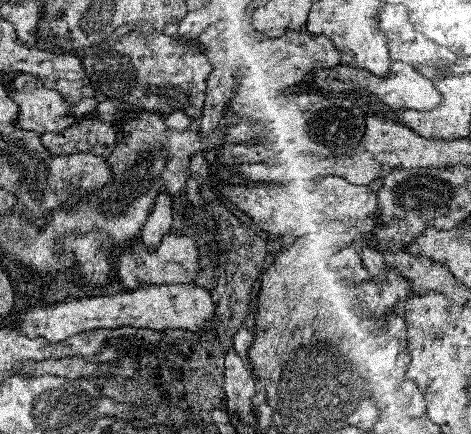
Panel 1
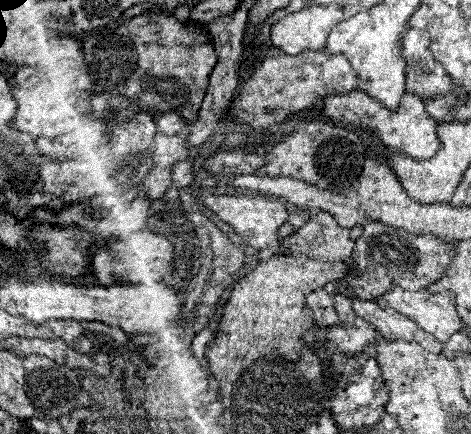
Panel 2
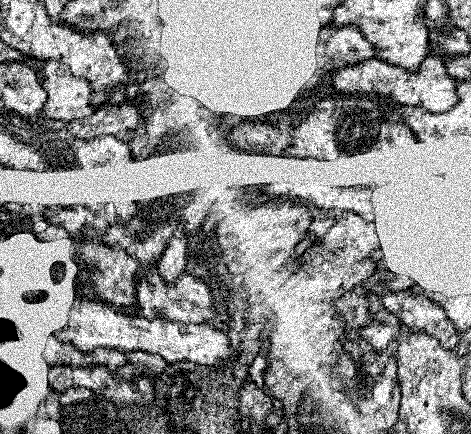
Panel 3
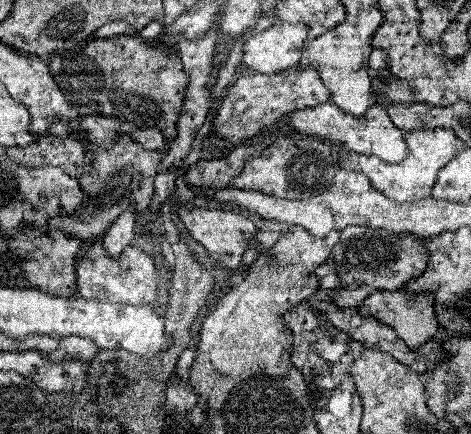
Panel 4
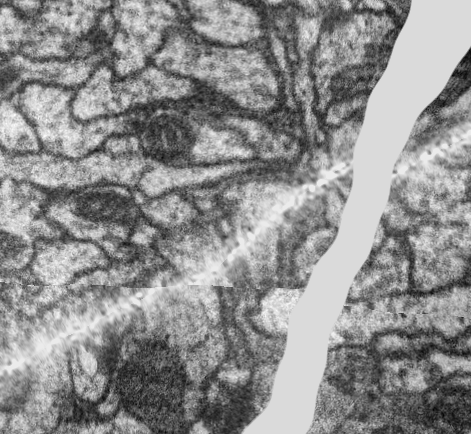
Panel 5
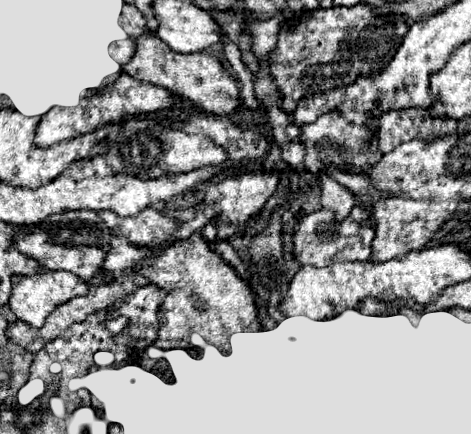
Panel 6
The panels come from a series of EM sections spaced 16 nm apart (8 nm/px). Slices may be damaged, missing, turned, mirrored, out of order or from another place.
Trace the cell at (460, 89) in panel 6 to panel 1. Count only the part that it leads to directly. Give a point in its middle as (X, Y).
(42, 110)

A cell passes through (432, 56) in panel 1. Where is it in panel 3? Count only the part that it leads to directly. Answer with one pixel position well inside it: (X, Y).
(448, 40)

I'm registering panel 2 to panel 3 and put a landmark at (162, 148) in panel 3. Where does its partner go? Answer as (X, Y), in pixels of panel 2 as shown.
(127, 168)

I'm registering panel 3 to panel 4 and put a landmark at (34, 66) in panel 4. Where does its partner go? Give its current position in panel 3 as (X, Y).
(97, 42)

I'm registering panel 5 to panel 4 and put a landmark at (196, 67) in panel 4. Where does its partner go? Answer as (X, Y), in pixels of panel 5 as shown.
(307, 41)

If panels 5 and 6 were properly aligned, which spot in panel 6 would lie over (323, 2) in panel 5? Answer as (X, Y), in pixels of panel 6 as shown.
(281, 2)

